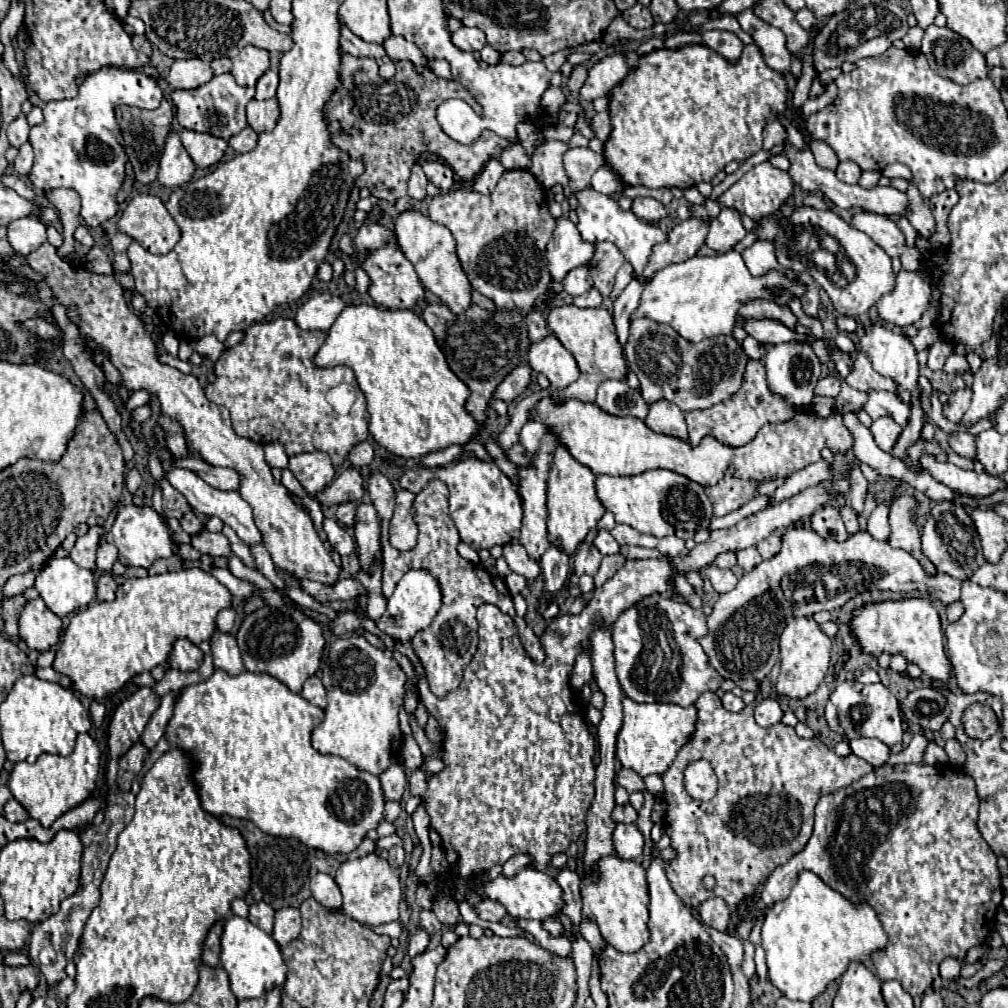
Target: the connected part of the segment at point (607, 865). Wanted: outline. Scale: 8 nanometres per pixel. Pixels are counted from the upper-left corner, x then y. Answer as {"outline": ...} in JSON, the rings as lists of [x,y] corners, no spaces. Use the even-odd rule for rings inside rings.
{"outline":[[[604,857],[598,863],[598,873],[586,877],[582,885],[584,919],[594,919],[606,943],[614,945],[622,953],[636,953],[650,941],[648,929],[648,889],[646,869],[638,861],[624,861],[620,857]],[[598,877],[598,879],[596,879]]]}

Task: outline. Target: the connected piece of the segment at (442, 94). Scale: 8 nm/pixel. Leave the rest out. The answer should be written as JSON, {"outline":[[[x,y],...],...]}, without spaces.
{"outline":[[[344,53],[340,79],[342,87],[326,105],[332,141],[336,147],[348,151],[350,157],[366,163],[366,171],[358,177],[356,187],[370,189],[370,193],[378,199],[396,201],[406,197],[410,167],[416,163],[420,153],[440,155],[462,181],[472,181],[490,159],[498,159],[502,149],[514,145],[512,141],[498,137],[494,131],[482,131],[482,137],[478,137],[474,145],[458,145],[458,141],[450,141],[450,137],[446,137],[438,125],[438,105],[454,97],[464,99],[478,115],[482,115],[482,107],[466,89],[462,89],[462,85],[458,85],[458,81],[436,77],[428,67],[416,67],[410,61],[398,61],[396,75],[386,81],[378,73],[376,59]]]}

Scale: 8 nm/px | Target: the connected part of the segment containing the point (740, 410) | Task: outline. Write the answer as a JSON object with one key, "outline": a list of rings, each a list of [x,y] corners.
{"outline":[[[748,361],[746,365],[746,373],[744,373],[744,381],[742,387],[736,395],[732,395],[730,399],[704,409],[704,411],[690,411],[686,413],[686,423],[688,423],[688,433],[690,433],[690,443],[698,445],[702,441],[704,435],[712,435],[718,441],[732,445],[732,447],[742,447],[748,441],[754,439],[754,435],[758,433],[758,429],[766,423],[782,423],[792,419],[794,415],[794,407],[788,405],[784,399],[776,397],[768,385],[766,385],[766,369],[760,361]]]}

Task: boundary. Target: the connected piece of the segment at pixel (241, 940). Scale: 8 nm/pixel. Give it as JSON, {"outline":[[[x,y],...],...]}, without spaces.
{"outline":[[[230,915],[224,921],[220,961],[230,977],[230,989],[240,1001],[262,997],[270,989],[282,987],[286,981],[286,963],[282,959],[282,953],[276,941],[268,933],[252,925],[248,919],[238,915]]]}

